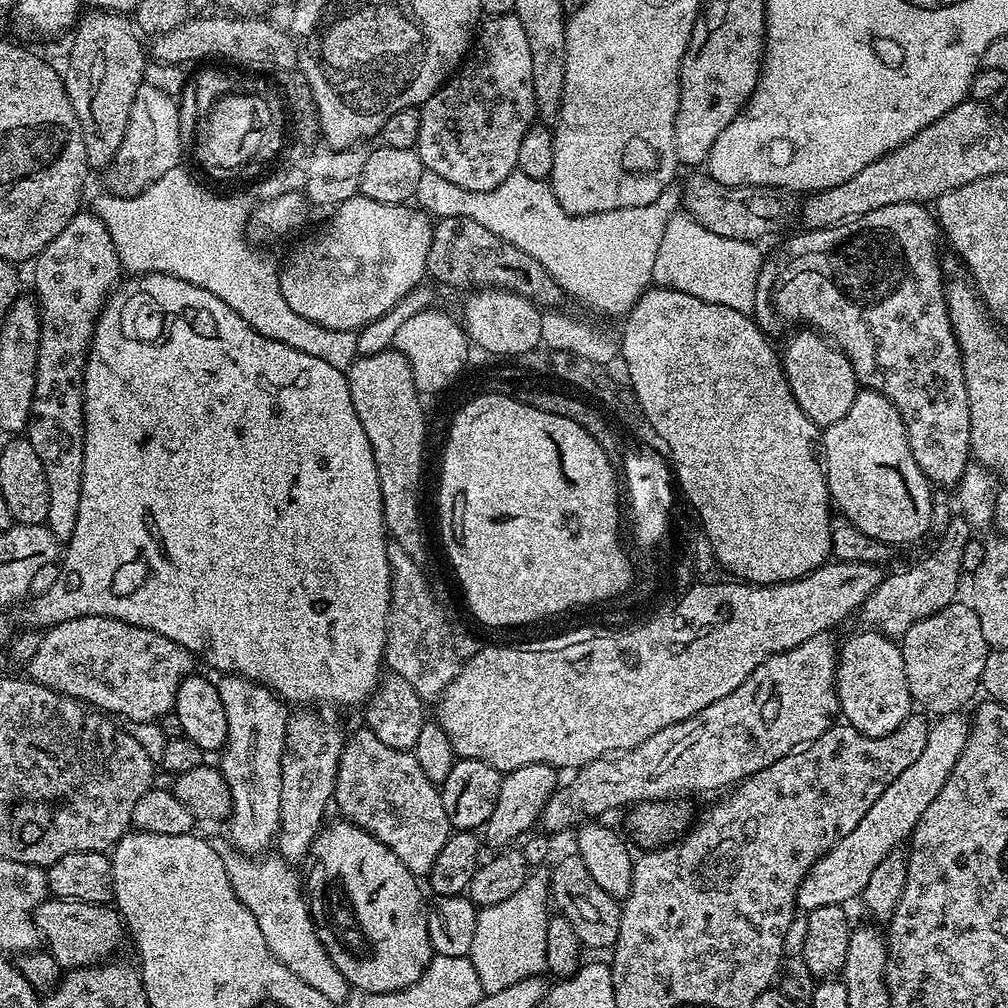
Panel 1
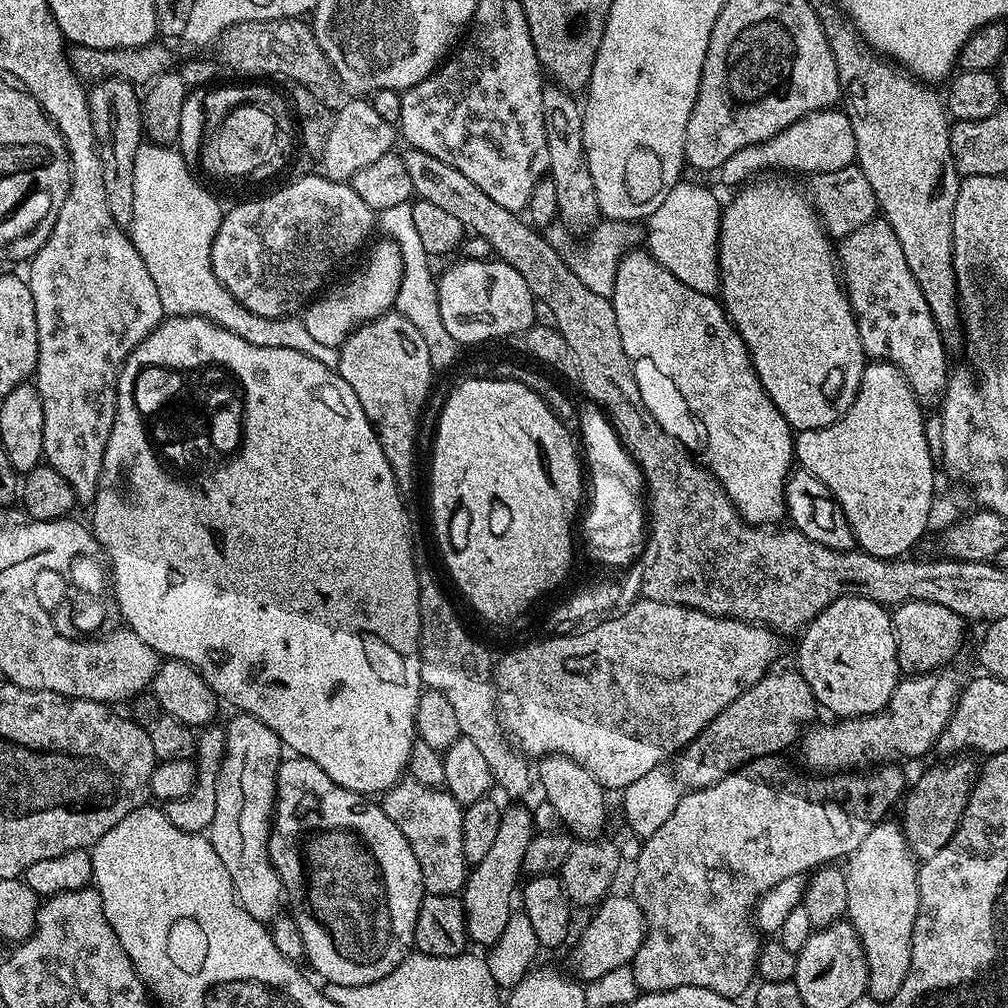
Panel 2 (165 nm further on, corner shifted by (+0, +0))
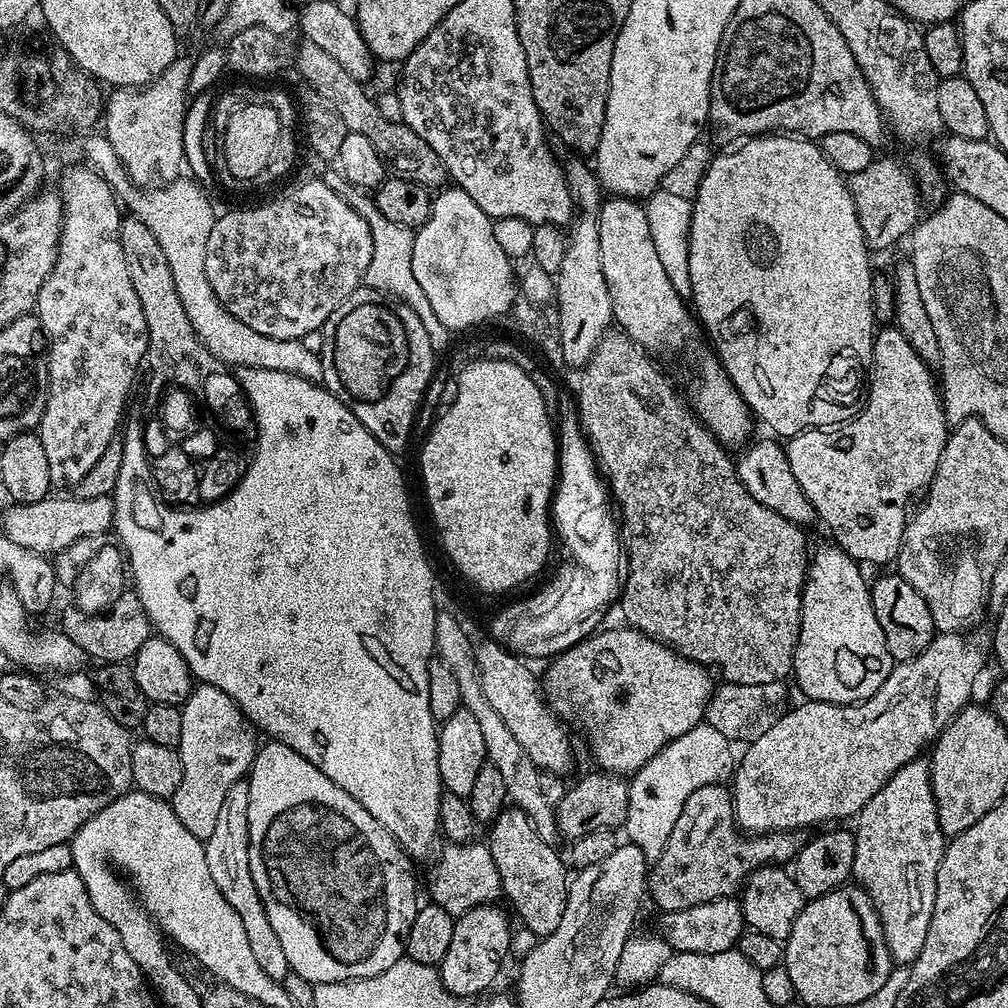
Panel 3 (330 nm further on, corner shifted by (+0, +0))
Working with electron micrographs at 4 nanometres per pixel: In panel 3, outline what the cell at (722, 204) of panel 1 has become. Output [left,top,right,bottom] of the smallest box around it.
[847,158,922,249]

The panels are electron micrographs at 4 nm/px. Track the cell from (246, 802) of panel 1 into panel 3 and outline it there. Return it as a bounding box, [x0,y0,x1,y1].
[204,779,290,982]

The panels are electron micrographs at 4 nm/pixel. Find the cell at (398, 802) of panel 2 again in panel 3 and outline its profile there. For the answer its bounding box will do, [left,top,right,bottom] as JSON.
[428,842,501,917]

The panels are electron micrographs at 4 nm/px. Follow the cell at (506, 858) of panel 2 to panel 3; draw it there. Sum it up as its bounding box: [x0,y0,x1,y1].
[438,903,514,998]

